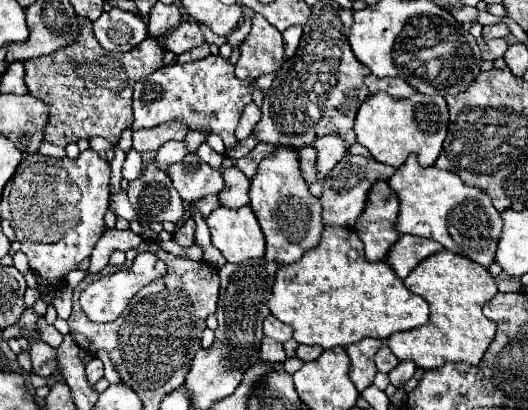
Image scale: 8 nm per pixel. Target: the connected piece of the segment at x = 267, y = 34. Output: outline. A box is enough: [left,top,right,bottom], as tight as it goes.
[234,16,284,80]

